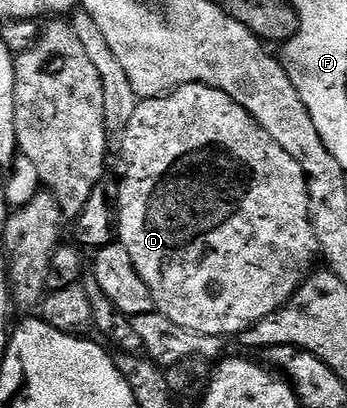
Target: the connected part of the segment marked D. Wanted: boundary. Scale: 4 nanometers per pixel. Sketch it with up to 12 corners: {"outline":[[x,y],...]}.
{"outline":[[184,84],[120,137],[156,311],[237,338],[320,248],[305,175]]}

